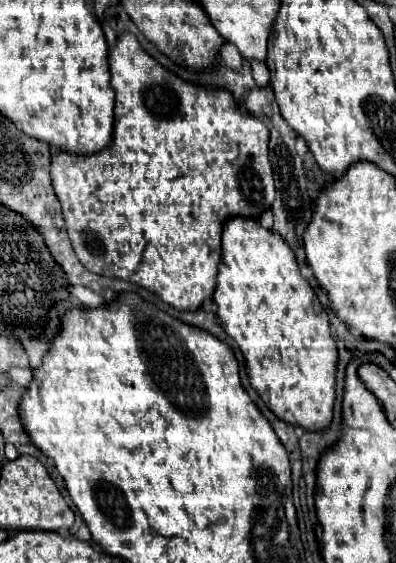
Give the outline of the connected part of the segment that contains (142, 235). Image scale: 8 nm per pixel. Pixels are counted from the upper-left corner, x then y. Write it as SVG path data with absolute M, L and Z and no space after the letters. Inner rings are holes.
M124 32L116 46L110 50L110 72L112 72L112 88L116 90L116 104L114 104L114 140L112 144L94 154L94 156L74 156L68 152L58 152L52 156L52 186L56 196L62 204L62 212L68 226L68 236L78 260L94 274L110 276L118 280L126 280L140 288L146 288L162 298L162 302L170 304L176 310L198 310L206 300L214 296L216 288L216 274L220 264L220 248L222 248L222 226L232 216L246 216L246 218L260 218L266 210L270 210L276 190L274 190L274 176L272 166L268 160L268 128L262 120L244 112L234 98L226 90L206 90L194 86L190 82L180 80L176 74L160 66L136 40L134 34Z

